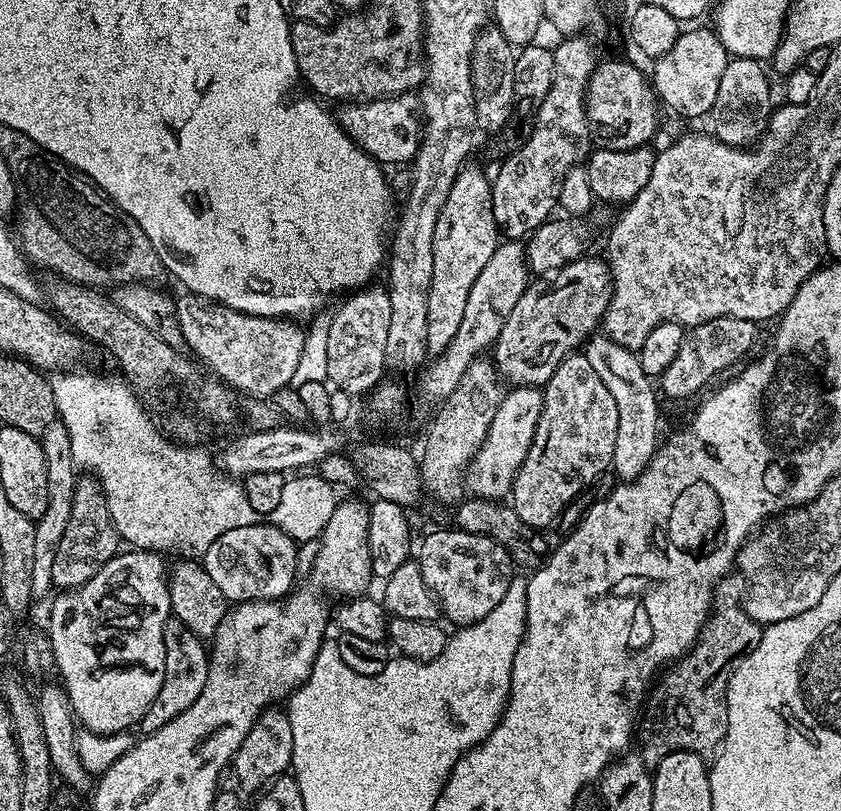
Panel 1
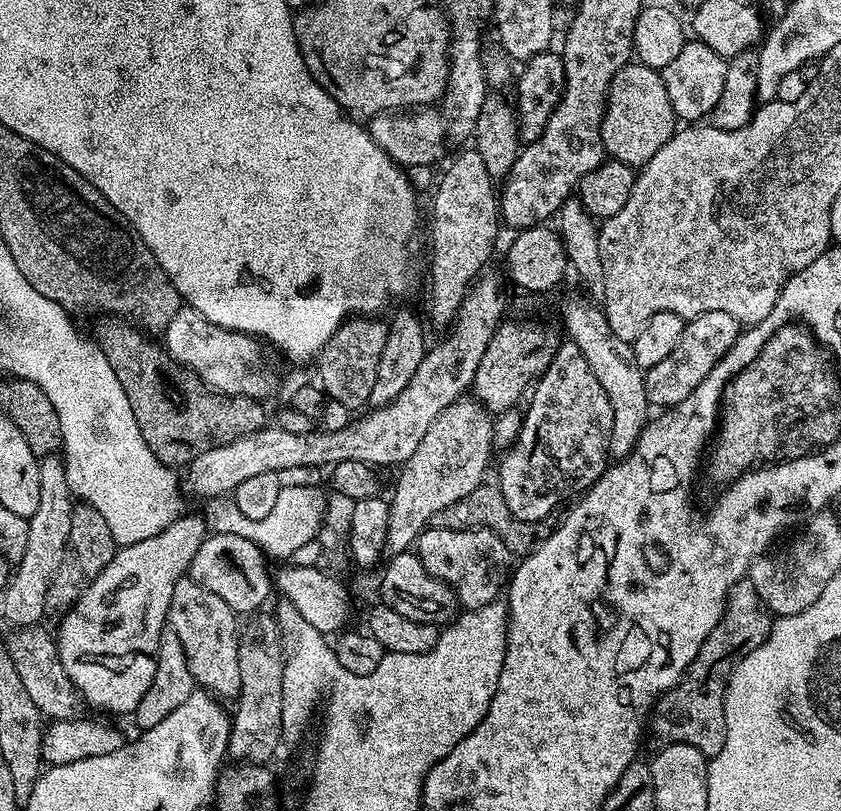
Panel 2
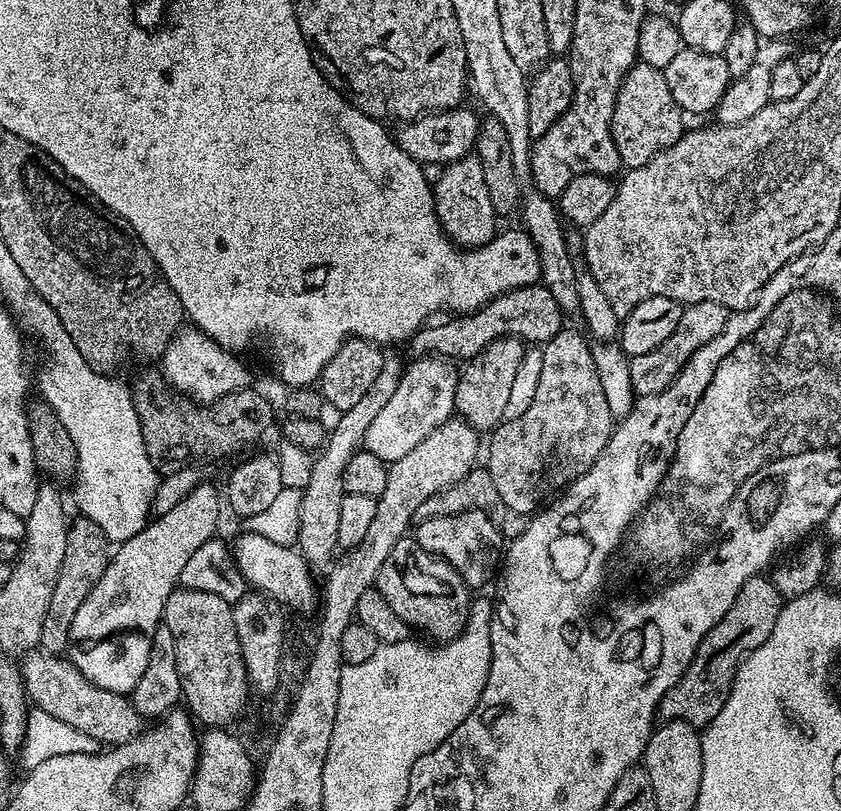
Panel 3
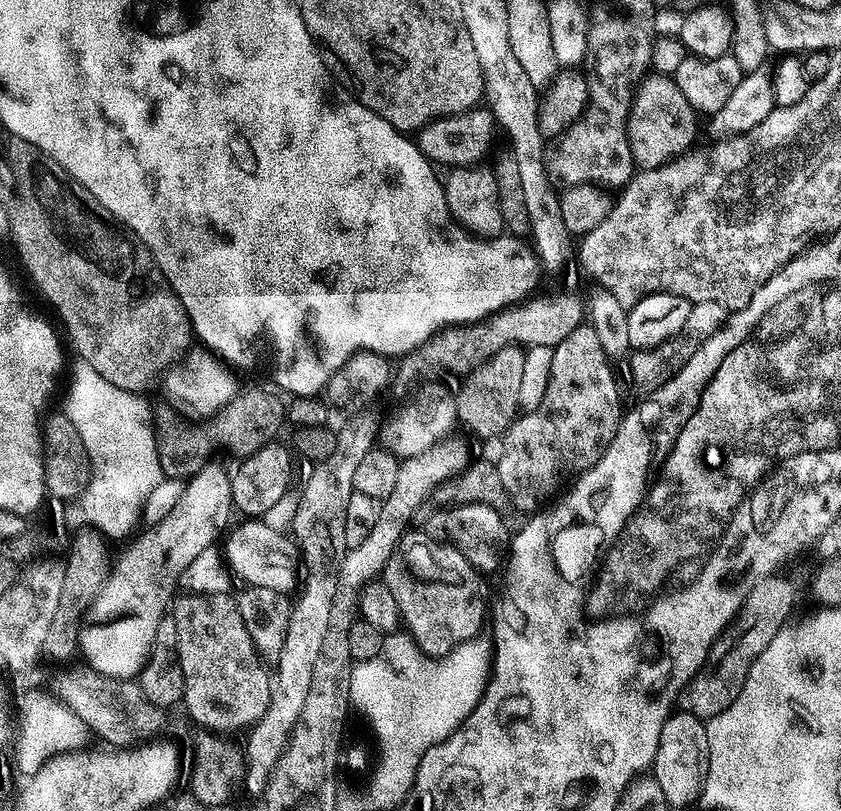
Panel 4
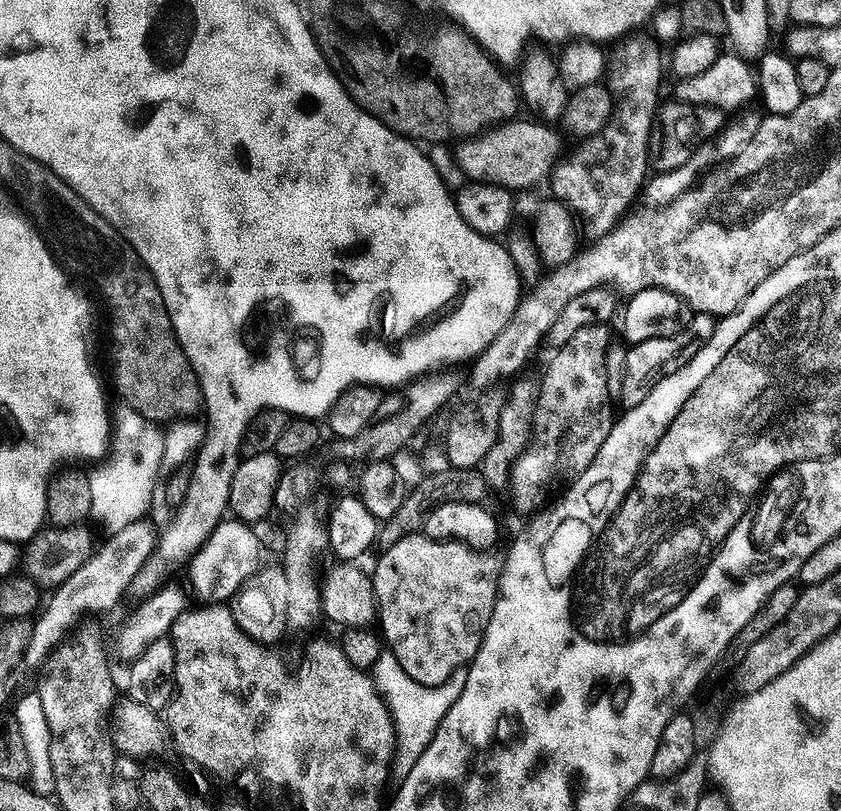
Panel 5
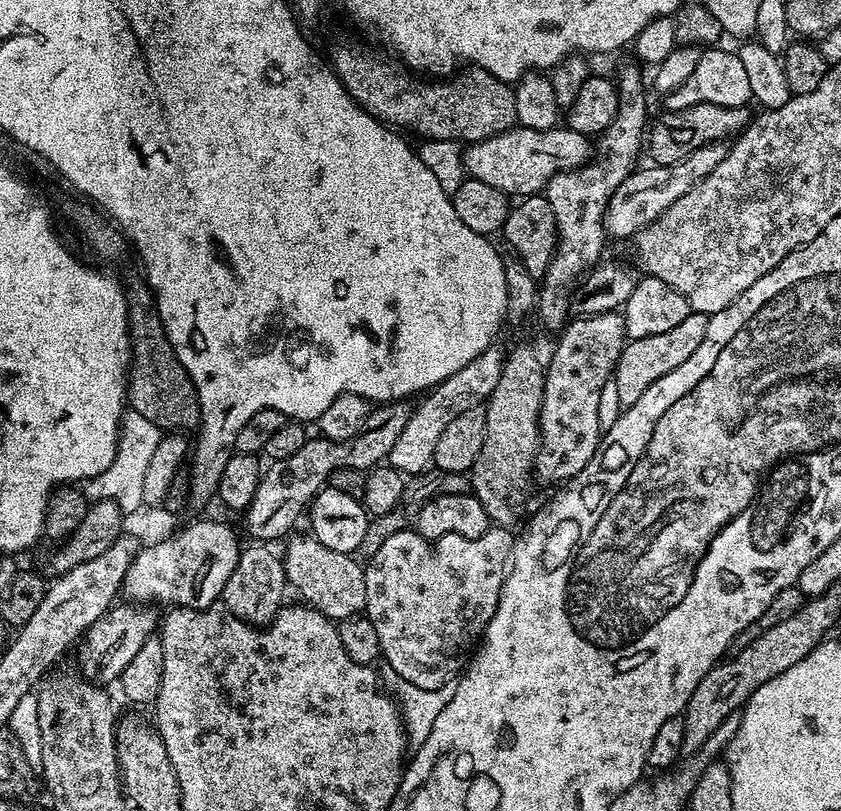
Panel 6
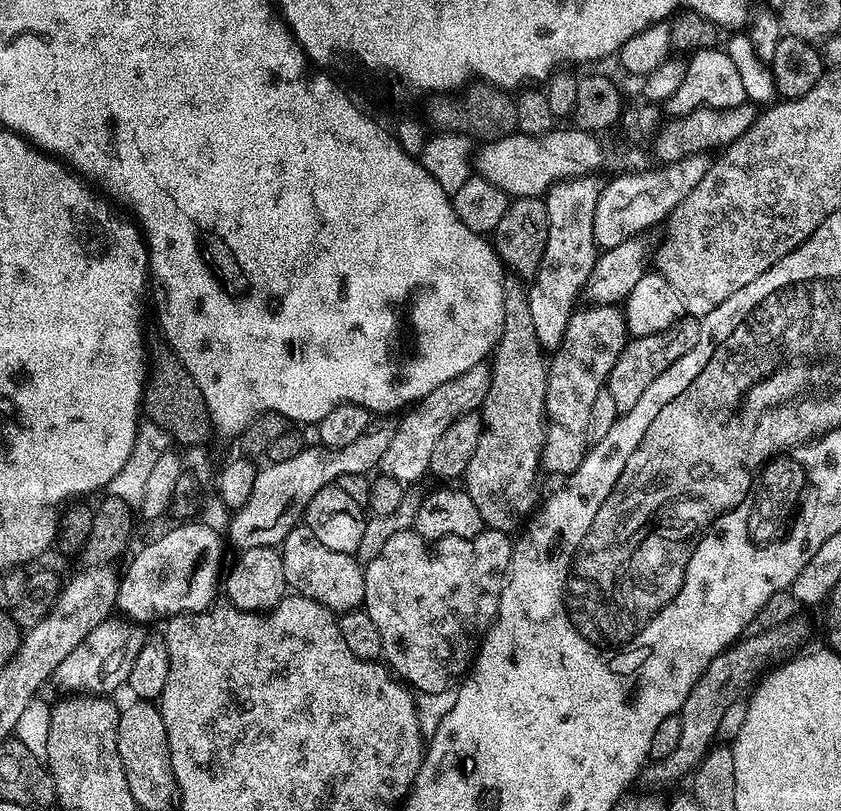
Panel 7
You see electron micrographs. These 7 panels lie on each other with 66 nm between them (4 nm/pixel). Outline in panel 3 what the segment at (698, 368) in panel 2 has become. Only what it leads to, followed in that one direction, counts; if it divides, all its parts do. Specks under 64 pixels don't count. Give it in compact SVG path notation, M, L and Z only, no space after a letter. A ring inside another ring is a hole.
M698 302L689 304L680 313L680 321L670 336L662 346L647 352L631 357L629 372L632 378L635 395L643 398L646 396L657 396L660 392L665 392L671 384L676 381L689 360L696 355L701 348L704 348L718 334L722 334L727 327L730 317L730 309L722 306L718 302Z

